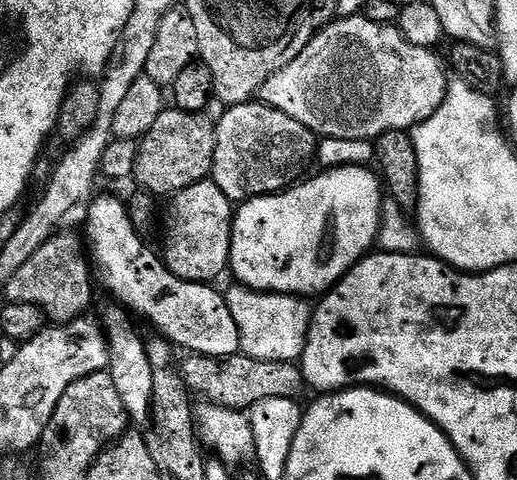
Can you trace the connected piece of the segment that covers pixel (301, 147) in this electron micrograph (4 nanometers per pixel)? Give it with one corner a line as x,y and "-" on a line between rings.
259,101
238,104
223,113
220,124
217,122
214,127
216,148
210,179
232,204
263,195
279,195
305,174
304,166
315,157
318,144
317,135
306,125

